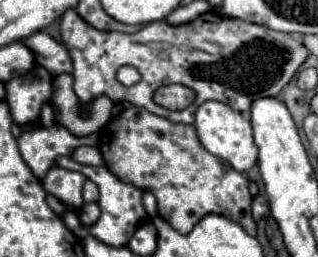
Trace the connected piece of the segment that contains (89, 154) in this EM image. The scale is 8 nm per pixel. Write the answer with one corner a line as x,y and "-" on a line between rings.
80,146
80,148
76,148
70,158
72,158
74,162
88,164
88,166
102,166
102,164
104,164
98,148
92,148
92,146

